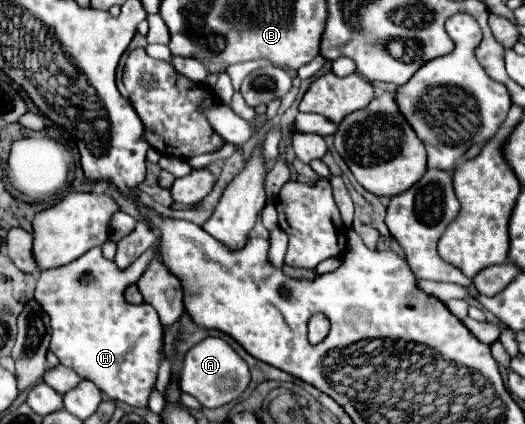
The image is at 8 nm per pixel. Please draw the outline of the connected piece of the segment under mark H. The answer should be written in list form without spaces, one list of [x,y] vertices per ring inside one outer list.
[[[155,242],[149,250],[145,250],[133,262],[133,266],[129,266],[127,270],[119,270],[111,260],[103,258],[101,248],[91,248],[71,264],[53,270],[43,270],[39,274],[37,290],[35,290],[35,300],[39,300],[41,308],[51,318],[53,330],[51,330],[49,350],[61,360],[63,366],[69,366],[85,380],[95,382],[95,386],[101,392],[105,392],[111,400],[125,402],[133,408],[147,408],[151,388],[155,386],[155,372],[159,366],[159,348],[161,348],[163,330],[155,308],[151,308],[149,304],[133,306],[123,298],[123,292],[129,284],[139,280],[141,272],[157,256],[159,256],[159,242]]]

